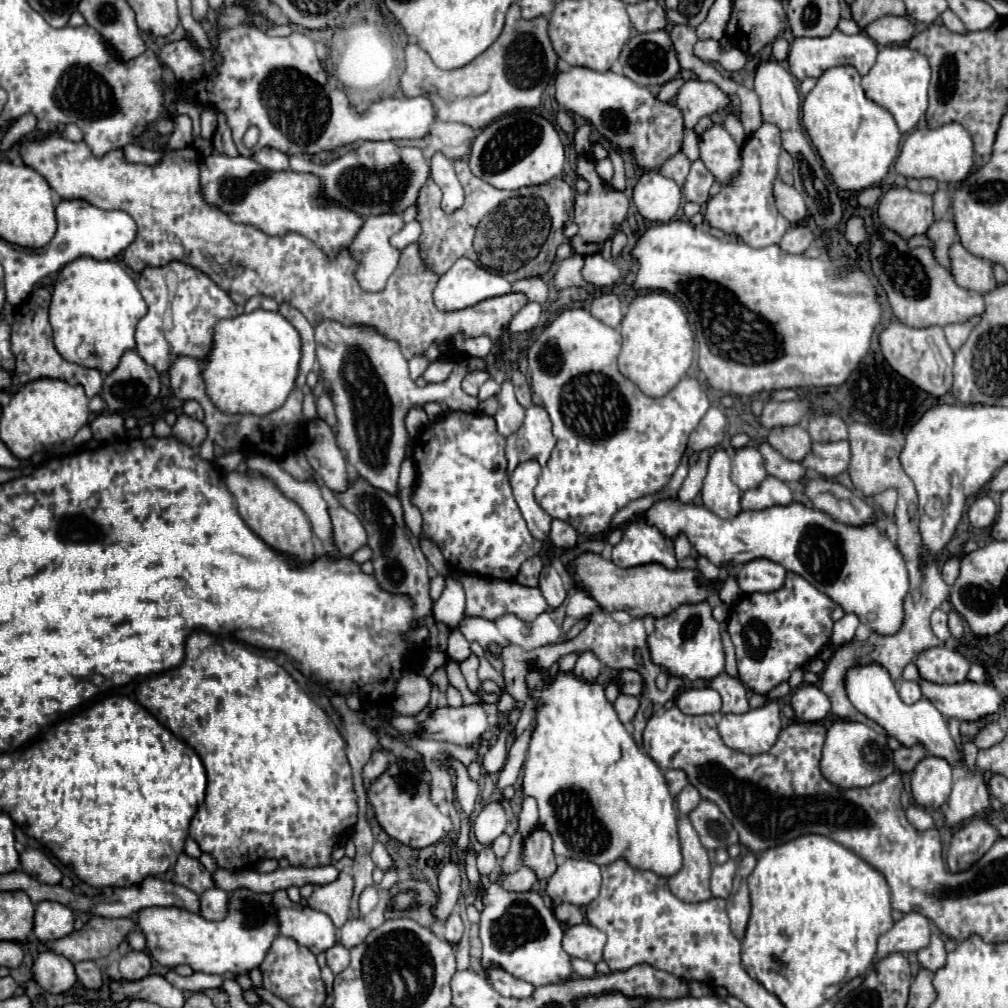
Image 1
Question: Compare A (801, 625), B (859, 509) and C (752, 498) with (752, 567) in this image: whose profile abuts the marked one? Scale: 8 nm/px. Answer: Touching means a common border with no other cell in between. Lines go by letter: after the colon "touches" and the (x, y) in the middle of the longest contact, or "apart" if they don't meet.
A: touches (771, 591)
B: apart
C: apart

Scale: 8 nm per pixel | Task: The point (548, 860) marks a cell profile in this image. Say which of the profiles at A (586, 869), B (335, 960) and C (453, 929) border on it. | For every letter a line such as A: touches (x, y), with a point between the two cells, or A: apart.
A: touches (553, 873)
B: apart
C: apart

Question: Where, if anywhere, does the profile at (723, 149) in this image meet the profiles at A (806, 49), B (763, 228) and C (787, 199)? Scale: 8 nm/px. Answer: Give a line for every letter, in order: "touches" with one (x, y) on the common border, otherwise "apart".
A: apart
B: touches (739, 171)
C: apart

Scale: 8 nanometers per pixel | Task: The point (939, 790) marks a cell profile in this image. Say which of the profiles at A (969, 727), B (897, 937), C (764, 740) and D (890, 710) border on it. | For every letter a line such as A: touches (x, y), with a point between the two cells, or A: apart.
A: apart
B: apart
C: apart
D: touches (944, 759)

